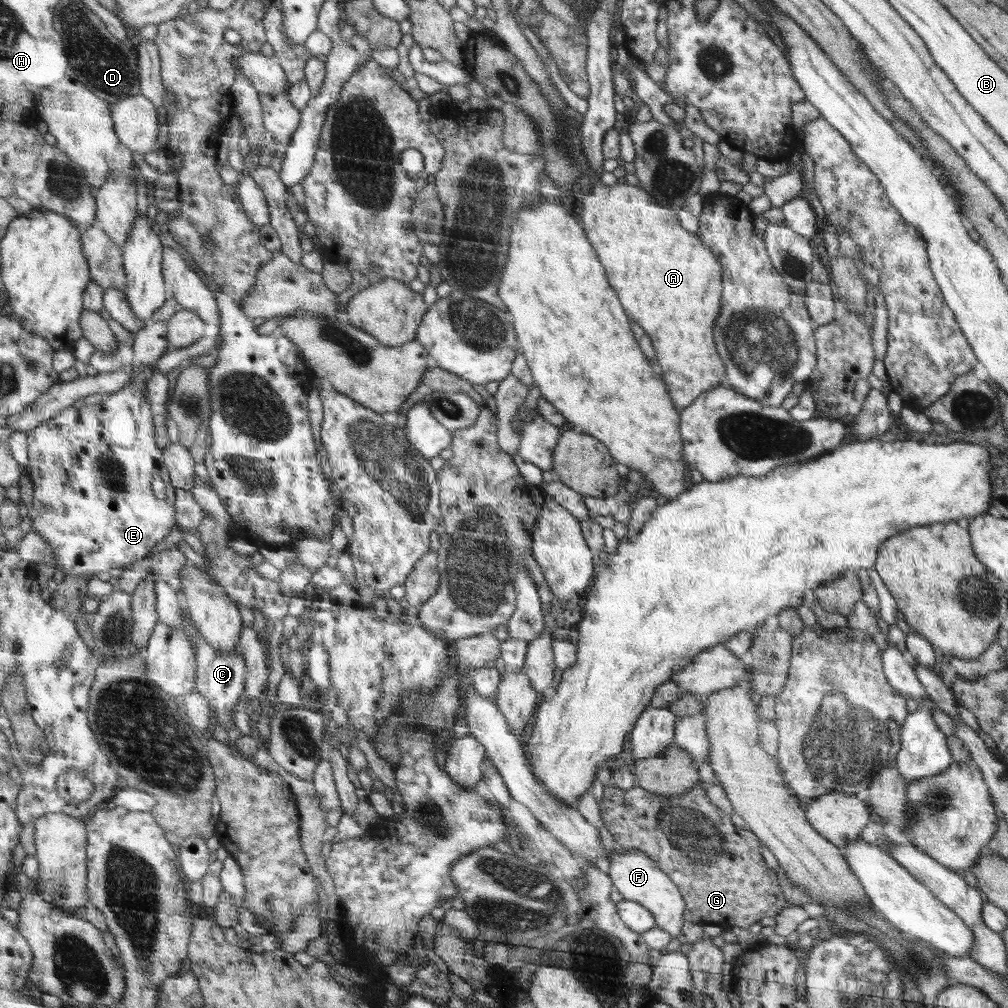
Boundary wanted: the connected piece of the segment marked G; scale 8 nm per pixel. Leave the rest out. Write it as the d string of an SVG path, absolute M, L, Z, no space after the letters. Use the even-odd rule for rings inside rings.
M699 782L690 792L674 796L650 792L637 784L628 790L609 784L603 790L599 811L604 827L618 847L646 853L674 881L686 901L686 919L693 923L719 925L722 930L733 926L746 928L766 916L779 915L788 906L774 872L764 864L760 842L746 827L736 827L730 814L711 802L706 788Z

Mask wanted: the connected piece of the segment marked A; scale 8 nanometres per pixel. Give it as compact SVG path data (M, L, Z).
M599 182L584 196L582 212L581 206L576 209L592 248L608 264L608 280L620 292L628 316L656 340L656 356L668 380L668 392L675 409L683 411L703 392L716 388L724 376L712 336L722 296L719 260L680 224L676 213L656 204L639 185L602 186Z

